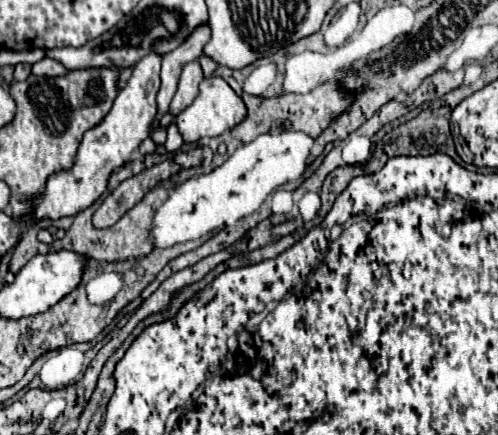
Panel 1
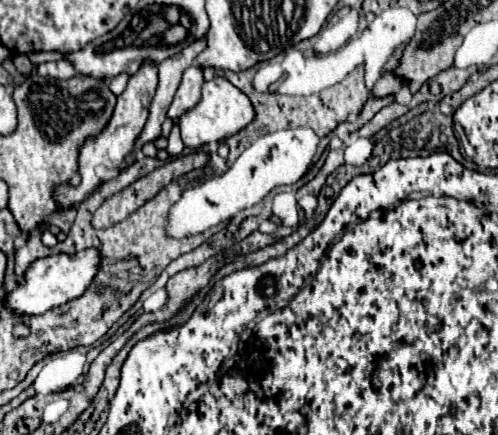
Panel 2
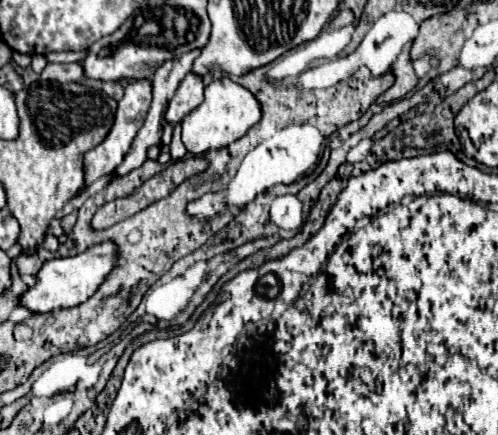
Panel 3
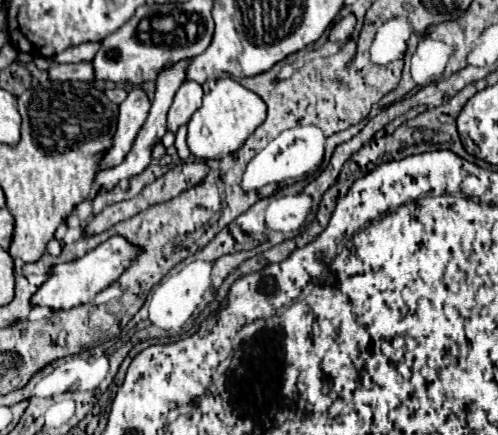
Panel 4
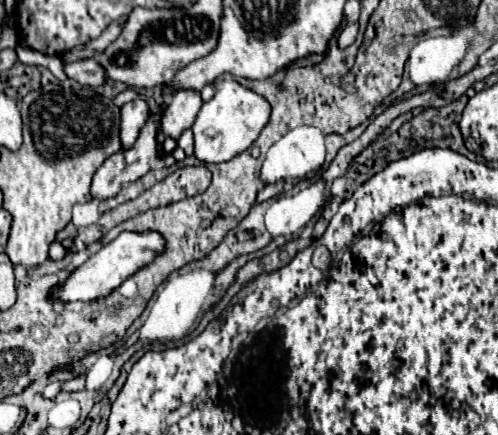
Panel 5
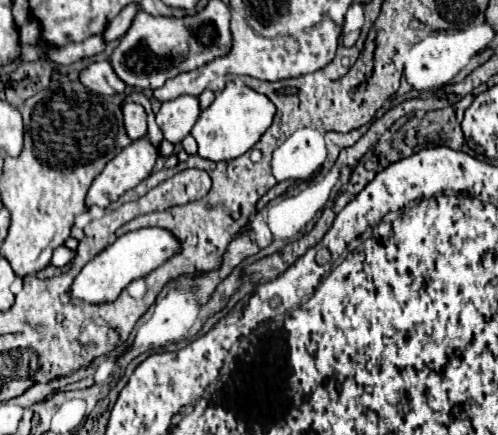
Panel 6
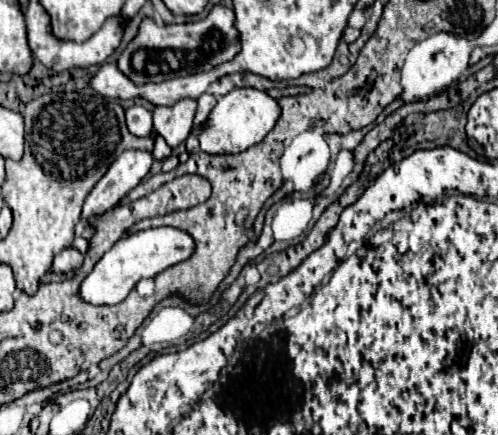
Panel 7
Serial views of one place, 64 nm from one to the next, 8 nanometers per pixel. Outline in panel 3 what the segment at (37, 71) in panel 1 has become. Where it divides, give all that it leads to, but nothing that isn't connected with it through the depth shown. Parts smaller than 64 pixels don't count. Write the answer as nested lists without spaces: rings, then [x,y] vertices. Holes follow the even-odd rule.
[[[46,64],[40,78],[44,80],[60,80],[60,82],[76,82],[84,76],[80,64]]]

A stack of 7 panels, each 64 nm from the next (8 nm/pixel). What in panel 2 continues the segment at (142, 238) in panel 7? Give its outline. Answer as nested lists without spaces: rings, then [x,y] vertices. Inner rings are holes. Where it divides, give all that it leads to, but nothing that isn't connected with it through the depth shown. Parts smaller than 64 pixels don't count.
[[[94,248],[76,254],[60,254],[60,256],[46,256],[34,260],[28,266],[28,272],[24,272],[24,282],[20,282],[16,290],[4,296],[4,306],[18,316],[44,314],[56,306],[62,306],[68,300],[78,298],[90,286],[92,278],[98,272],[98,264],[100,264],[100,256]]]

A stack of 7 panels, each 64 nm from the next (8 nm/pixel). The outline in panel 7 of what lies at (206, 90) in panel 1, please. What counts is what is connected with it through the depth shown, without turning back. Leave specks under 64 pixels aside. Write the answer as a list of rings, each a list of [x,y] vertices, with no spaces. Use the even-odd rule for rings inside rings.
[[[232,88],[228,94],[218,98],[218,104],[212,108],[208,120],[194,126],[192,134],[200,140],[200,150],[206,154],[240,154],[258,144],[274,128],[278,116],[278,102],[266,92],[254,88]]]

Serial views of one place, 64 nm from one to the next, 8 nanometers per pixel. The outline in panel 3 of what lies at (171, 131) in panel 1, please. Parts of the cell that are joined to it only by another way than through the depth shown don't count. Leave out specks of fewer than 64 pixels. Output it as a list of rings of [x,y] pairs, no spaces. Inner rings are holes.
[[[180,124],[174,126],[174,134],[172,134],[172,142],[170,142],[170,156],[172,156],[172,160],[180,160],[186,156],[186,146],[180,140]]]

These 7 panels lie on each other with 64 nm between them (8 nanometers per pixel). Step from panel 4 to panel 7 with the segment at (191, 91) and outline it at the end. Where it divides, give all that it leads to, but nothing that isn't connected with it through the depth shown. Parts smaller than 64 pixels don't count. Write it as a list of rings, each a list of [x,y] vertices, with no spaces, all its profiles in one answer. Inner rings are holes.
[[[182,98],[174,106],[158,106],[154,110],[154,128],[168,142],[168,146],[176,148],[192,132],[194,116],[196,100]]]

